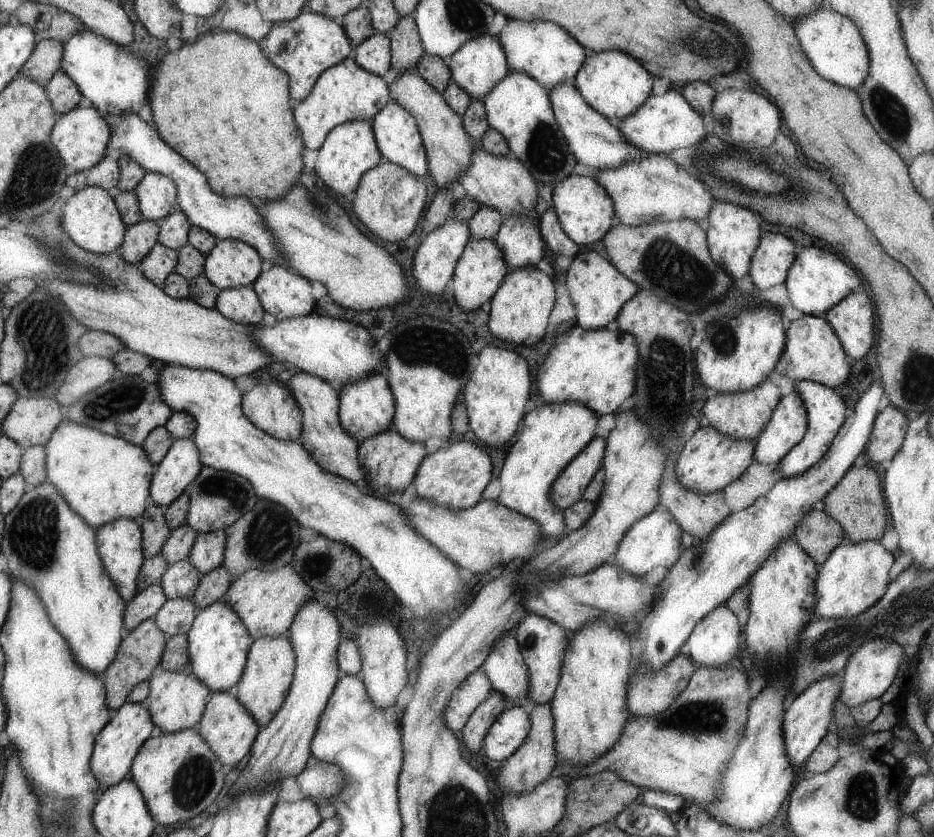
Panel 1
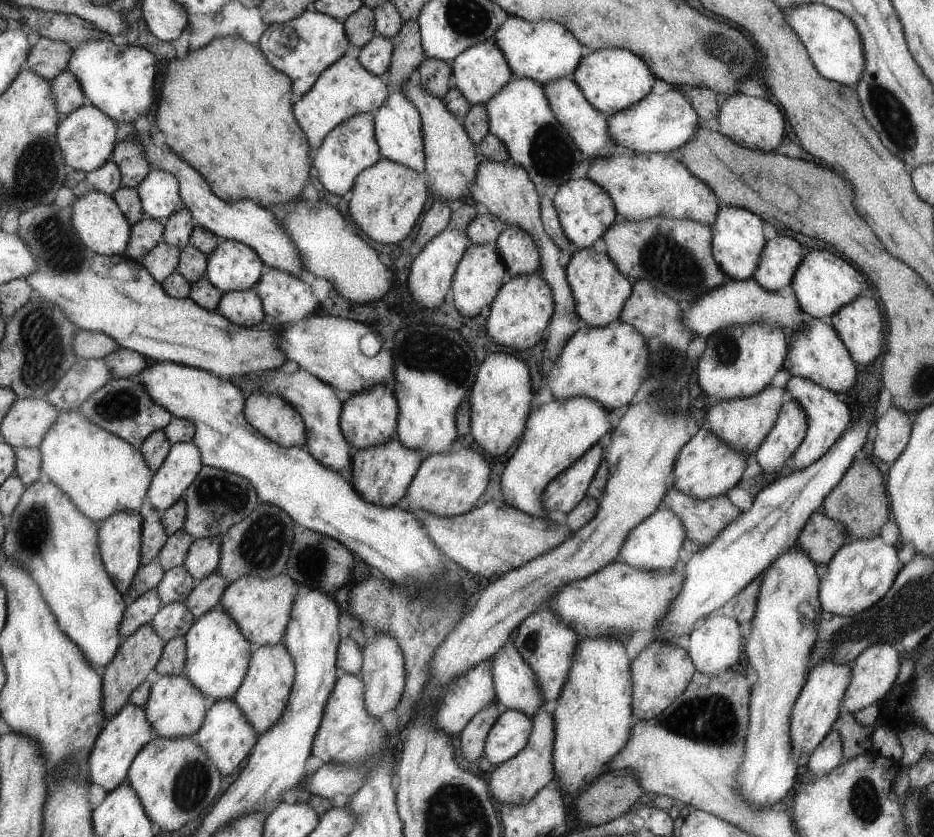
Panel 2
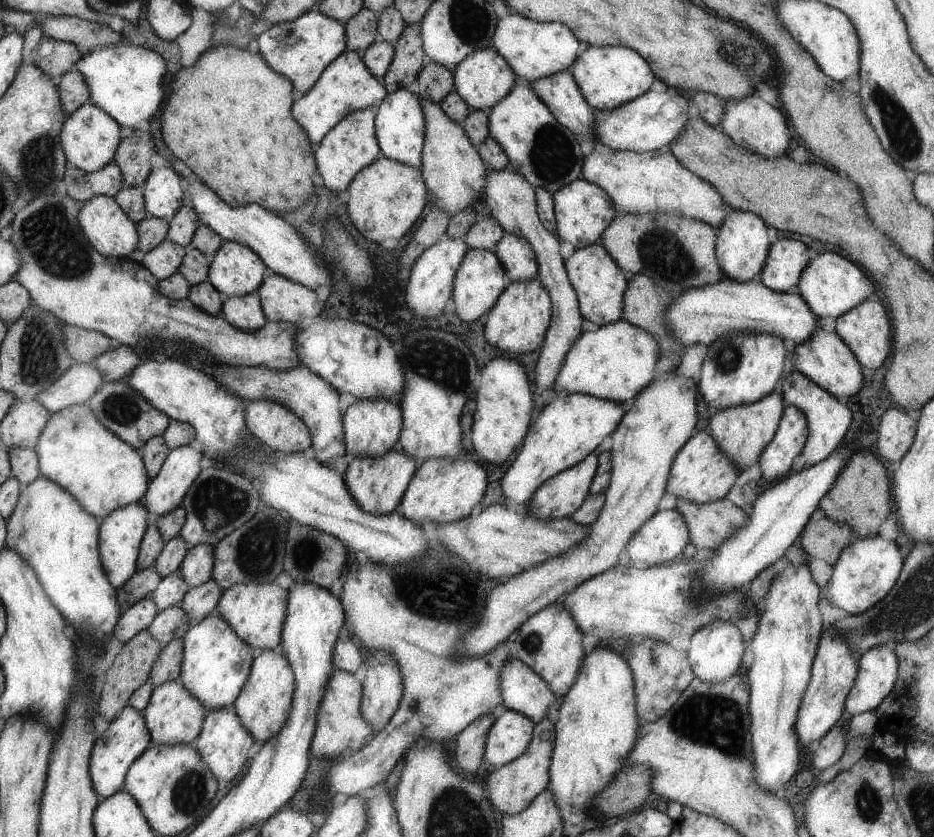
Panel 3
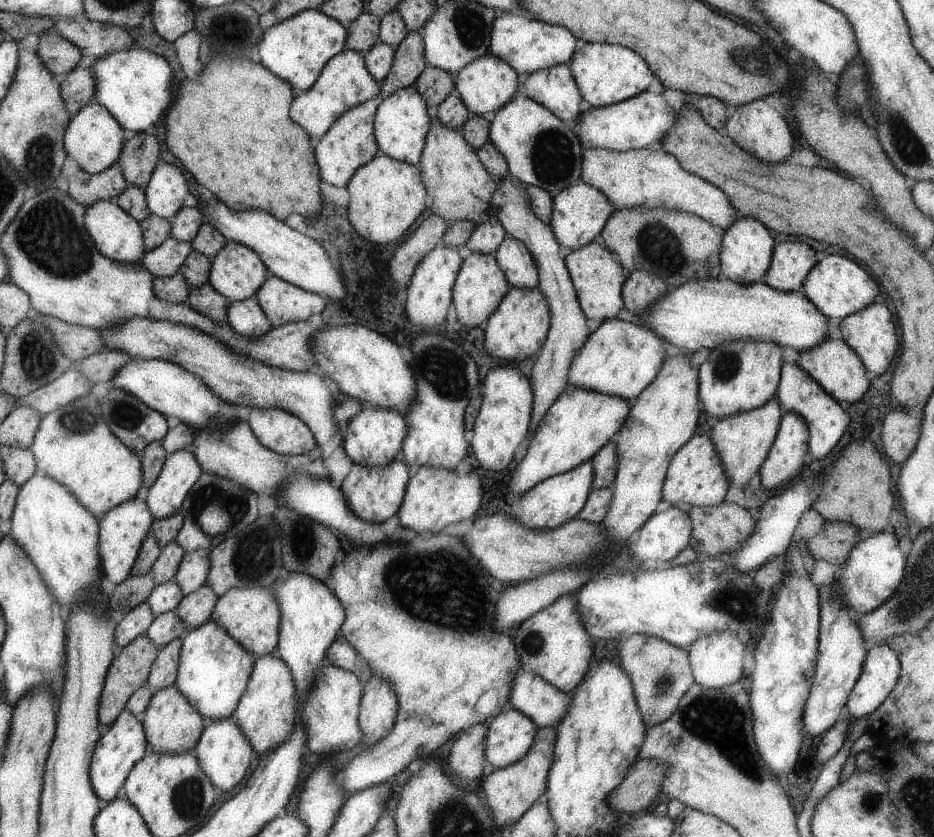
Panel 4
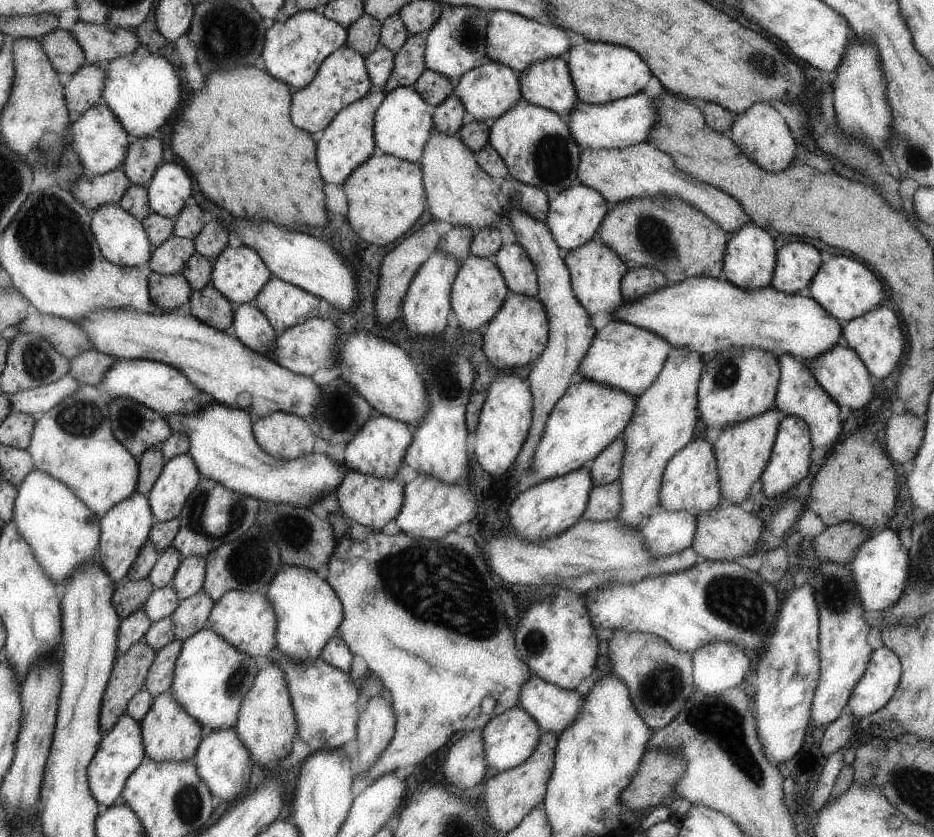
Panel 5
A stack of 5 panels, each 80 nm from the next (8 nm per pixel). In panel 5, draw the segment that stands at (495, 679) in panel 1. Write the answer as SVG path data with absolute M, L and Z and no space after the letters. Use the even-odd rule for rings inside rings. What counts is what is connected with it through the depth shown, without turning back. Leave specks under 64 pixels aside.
M534 675L523 686L518 707L522 707L535 718L543 733L559 736L579 717L586 701L585 696L578 691L554 686Z

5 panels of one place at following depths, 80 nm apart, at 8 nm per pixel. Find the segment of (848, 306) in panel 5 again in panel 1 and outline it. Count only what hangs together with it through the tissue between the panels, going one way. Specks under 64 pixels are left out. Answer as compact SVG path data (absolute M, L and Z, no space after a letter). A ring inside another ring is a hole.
M806 247L800 251L785 282L788 291L788 300L796 310L802 310L806 315L824 316L834 305L848 296L852 291L862 287L860 276L842 262L836 254L816 248Z

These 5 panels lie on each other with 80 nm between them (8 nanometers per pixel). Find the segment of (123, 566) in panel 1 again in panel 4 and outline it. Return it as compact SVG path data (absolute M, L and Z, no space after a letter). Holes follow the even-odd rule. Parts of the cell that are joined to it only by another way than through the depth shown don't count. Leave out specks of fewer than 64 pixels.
M138 497L119 504L99 519L99 553L102 555L103 577L119 585L131 576L131 570L138 560L139 550L147 535L150 534L154 522L154 515L147 502Z

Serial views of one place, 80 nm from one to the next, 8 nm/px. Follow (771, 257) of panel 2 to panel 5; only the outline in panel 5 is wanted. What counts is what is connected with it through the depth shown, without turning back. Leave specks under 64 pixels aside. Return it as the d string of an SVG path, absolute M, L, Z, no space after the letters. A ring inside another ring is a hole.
M802 242L785 244L779 250L779 262L775 266L771 286L789 295L805 293L810 289L812 279L822 266L822 256L814 246L808 246L808 244L802 244Z

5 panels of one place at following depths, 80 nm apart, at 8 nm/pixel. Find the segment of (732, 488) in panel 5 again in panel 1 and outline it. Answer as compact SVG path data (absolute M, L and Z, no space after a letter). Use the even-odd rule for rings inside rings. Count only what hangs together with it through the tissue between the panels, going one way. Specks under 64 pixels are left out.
M768 378L743 393L718 393L706 402L704 416L722 434L736 440L747 439L755 442L771 420L772 413L782 398L782 390L778 387L777 380Z

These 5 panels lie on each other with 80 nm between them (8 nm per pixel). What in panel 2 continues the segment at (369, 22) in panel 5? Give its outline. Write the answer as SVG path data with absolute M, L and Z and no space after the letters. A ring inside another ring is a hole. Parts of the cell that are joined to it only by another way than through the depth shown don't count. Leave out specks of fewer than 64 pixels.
M363 5L360 10L347 18L344 26L346 26L352 52L356 52L376 37L375 11Z

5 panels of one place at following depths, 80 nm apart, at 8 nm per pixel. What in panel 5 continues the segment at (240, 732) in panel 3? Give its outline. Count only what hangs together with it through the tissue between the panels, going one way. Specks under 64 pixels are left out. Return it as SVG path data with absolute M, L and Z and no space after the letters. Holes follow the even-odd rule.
M218 729L205 731L202 744L192 762L196 766L199 777L207 784L212 794L215 794L219 802L232 803L234 798L248 786L250 780L251 754L244 742L234 729Z

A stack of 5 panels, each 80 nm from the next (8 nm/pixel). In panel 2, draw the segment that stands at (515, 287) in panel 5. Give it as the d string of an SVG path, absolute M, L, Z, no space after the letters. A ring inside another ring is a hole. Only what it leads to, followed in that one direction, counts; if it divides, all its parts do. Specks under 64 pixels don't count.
M507 227L495 246L500 246L500 254L504 254L504 262L508 262L507 270L512 277L540 272L542 259L539 257L539 247L535 239L521 228Z

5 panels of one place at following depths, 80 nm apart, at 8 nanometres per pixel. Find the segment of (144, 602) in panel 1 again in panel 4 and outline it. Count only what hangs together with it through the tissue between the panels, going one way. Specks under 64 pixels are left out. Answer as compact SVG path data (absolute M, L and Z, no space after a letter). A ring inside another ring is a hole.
M148 603L139 604L133 608L122 620L118 620L115 630L115 641L120 648L128 646L140 635L144 635L154 622L155 616Z

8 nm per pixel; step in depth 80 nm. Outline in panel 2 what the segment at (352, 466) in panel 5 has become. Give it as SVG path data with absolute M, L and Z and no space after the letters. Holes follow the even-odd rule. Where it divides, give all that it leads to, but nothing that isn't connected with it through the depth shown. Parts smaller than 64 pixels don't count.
M376 385L374 389L353 394L343 404L342 429L353 451L363 451L386 444L397 432L399 403L394 392L385 386Z

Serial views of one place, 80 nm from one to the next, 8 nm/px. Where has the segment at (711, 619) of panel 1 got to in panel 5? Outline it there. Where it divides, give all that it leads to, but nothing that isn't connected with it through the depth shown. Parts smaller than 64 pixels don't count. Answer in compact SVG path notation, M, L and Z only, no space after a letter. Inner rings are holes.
M714 641L695 650L691 654L694 662L694 688L700 689L704 694L722 695L728 689L740 687L750 670L750 660L742 649L734 643Z

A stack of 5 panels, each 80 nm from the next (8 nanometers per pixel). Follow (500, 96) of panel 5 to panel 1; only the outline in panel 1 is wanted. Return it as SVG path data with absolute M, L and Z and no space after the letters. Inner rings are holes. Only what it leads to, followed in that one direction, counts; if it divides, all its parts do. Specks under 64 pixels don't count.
M482 35L468 41L447 62L451 69L451 82L458 84L476 100L482 100L486 97L492 88L496 86L496 83L499 83L510 70L507 65L506 52L503 50L498 38L492 35Z

